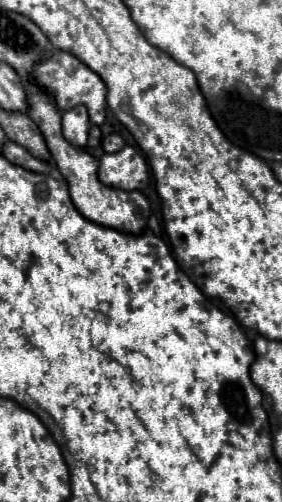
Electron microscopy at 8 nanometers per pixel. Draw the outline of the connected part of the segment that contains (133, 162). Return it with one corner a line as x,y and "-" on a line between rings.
125,146
115,154
105,154
99,160
99,180
109,188
145,190
149,184
147,164
133,146

